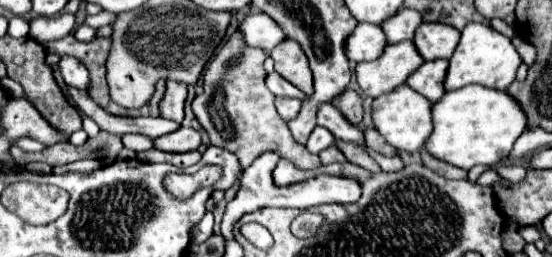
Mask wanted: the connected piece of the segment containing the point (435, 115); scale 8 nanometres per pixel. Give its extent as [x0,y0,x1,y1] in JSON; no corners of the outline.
[424,84,526,170]

